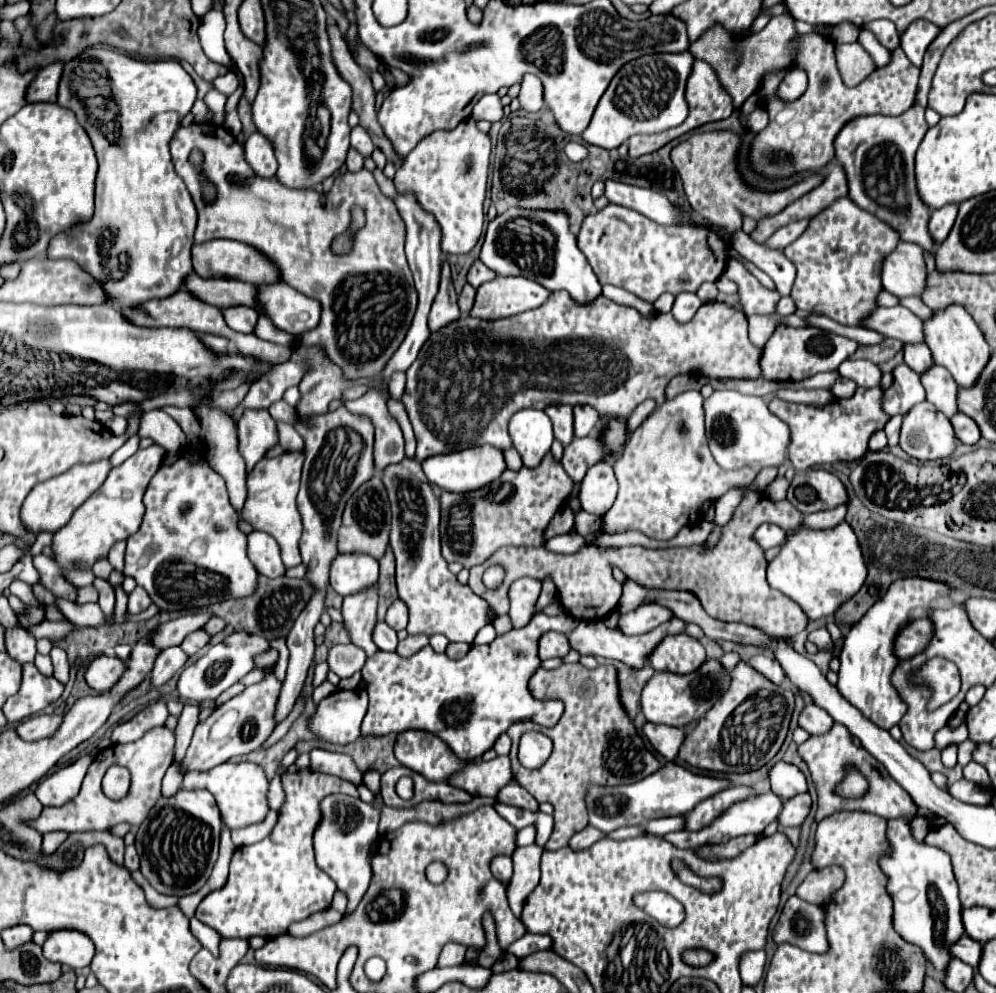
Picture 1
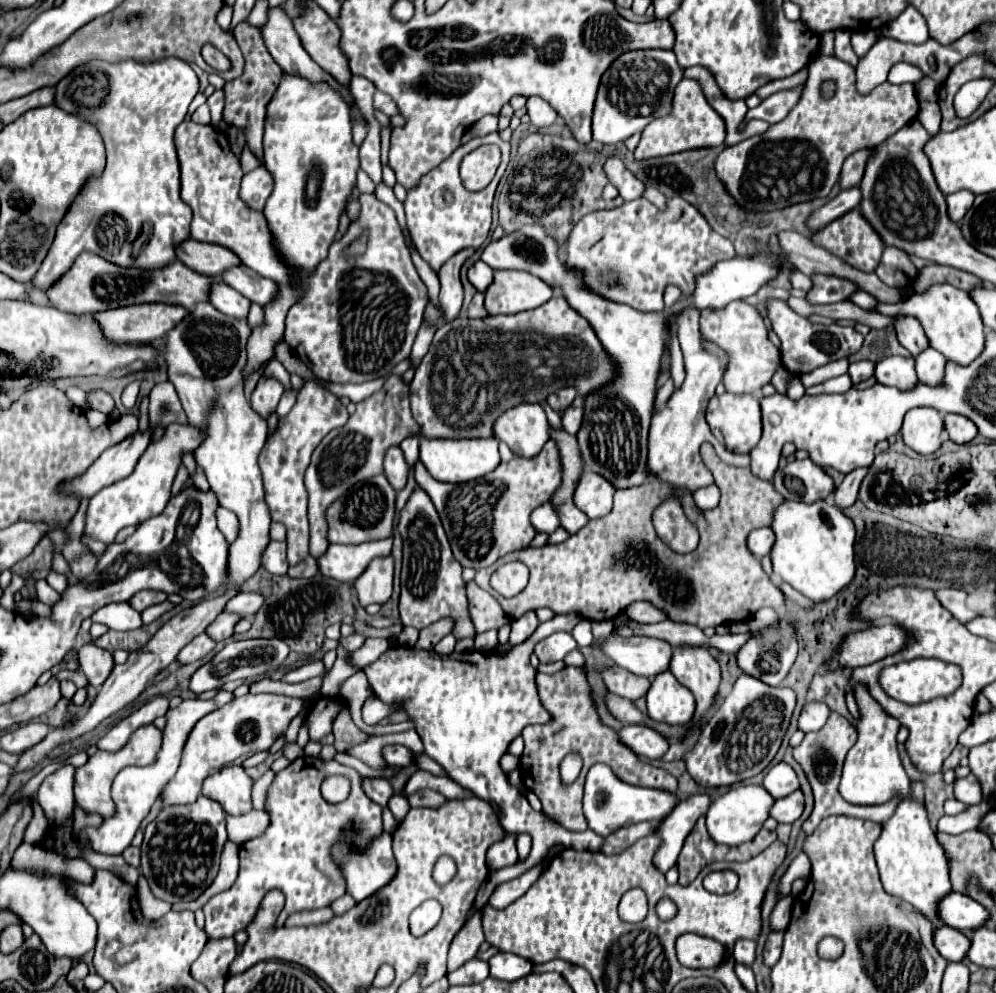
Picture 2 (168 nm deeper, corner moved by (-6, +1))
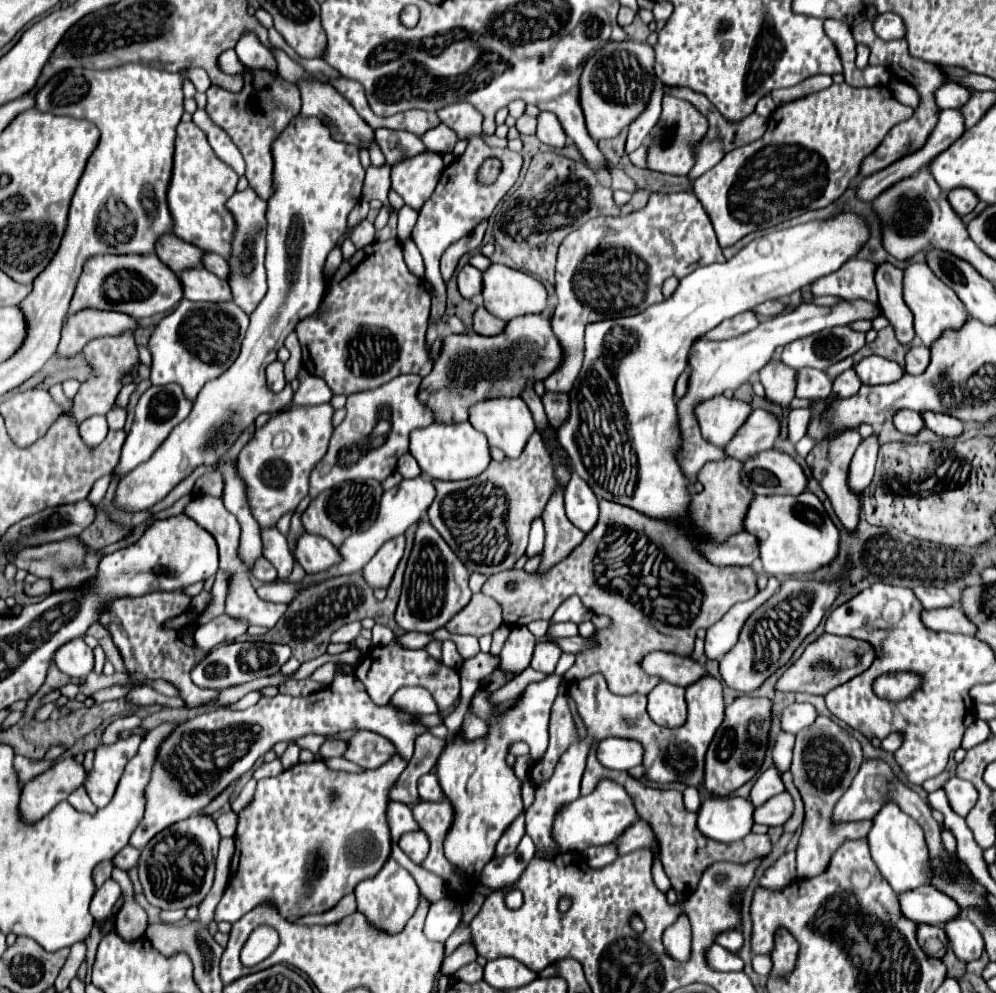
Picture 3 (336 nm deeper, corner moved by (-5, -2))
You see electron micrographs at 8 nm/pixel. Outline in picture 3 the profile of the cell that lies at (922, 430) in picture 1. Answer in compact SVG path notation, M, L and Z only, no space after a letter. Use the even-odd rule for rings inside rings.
M901 409L893 415L893 425L901 431L901 433L907 433L907 435L915 435L923 429L923 417L911 409Z

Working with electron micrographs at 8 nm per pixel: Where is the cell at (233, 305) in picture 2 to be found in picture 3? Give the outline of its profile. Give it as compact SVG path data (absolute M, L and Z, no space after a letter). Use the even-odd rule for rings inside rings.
M203 267L187 269L177 275L183 287L183 297L189 301L211 301L219 303L223 299L231 299L231 289L223 279L217 275L211 275Z

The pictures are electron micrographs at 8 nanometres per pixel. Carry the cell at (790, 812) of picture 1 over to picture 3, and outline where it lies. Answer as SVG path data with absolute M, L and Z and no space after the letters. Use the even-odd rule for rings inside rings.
M779 793L779 795L773 795L771 799L767 799L763 805L755 807L755 823L761 823L761 825L783 825L793 813L793 801L791 801L791 795L789 793Z

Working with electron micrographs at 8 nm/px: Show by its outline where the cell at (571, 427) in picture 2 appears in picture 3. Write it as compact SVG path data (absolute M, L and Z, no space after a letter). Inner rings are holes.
M545 391L543 397L543 407L545 407L545 413L547 413L547 419L553 427L559 427L559 423L563 421L563 417L567 417L567 411L569 411L569 397L565 393L551 393L551 391Z

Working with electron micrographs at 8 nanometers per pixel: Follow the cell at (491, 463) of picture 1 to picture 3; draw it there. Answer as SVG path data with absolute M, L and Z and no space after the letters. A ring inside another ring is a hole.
M469 421L449 423L449 425L431 423L429 427L411 431L409 453L417 459L425 475L429 475L431 479L445 479L445 481L477 477L483 469L487 469L487 463L491 461L485 435L479 435L479 431L475 431Z

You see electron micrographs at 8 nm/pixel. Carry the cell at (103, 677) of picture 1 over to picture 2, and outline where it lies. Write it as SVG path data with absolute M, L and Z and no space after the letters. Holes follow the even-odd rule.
M84 644L78 650L78 658L80 658L80 668L82 668L84 676L96 688L100 688L104 684L104 680L110 676L110 672L114 670L112 652L98 648L94 644Z

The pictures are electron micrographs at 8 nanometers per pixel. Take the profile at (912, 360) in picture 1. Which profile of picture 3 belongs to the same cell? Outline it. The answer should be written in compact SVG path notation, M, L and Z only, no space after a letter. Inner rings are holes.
M881 263L877 265L875 269L875 285L877 285L877 291L879 291L879 305L883 307L883 315L891 321L891 325L895 327L895 333L897 333L897 339L901 343L911 343L913 337L915 337L915 331L913 331L913 317L911 317L911 311L909 307L905 305L903 301L903 271L897 269L895 265L891 263Z

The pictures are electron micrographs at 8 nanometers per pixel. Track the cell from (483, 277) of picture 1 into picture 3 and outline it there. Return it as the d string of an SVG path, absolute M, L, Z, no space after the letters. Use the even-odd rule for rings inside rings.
M465 265L457 273L457 289L465 299L479 295L481 293L481 271L471 265Z

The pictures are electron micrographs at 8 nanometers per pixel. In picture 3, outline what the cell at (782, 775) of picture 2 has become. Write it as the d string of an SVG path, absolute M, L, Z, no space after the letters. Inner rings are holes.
M771 767L771 769L763 771L763 773L757 777L755 785L751 787L749 801L751 801L755 807L759 807L759 805L763 805L771 795L777 795L777 793L783 793L783 791L785 791L783 781L781 781L779 773L773 771L773 767Z

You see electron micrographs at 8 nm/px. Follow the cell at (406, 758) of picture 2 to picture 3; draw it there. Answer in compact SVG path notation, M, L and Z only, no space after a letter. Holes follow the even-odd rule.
M355 731L347 739L347 751L343 753L343 759L353 761L363 769L375 769L387 763L391 753L395 753L395 747L389 739L373 731Z

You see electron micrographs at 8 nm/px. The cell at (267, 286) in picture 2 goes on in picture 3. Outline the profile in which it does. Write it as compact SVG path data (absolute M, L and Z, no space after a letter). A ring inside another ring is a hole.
M205 251L203 257L201 257L201 267L215 273L221 279L227 279L227 263L225 263L225 259L221 255Z

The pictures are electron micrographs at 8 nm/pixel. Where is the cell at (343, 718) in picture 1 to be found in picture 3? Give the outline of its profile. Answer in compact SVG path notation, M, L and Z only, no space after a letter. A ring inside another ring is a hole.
M403 687L399 689L391 703L395 703L397 707L403 707L405 711L415 711L415 713L421 713L421 715L431 715L431 713L437 713L437 703L433 701L433 697L423 691L421 687Z

